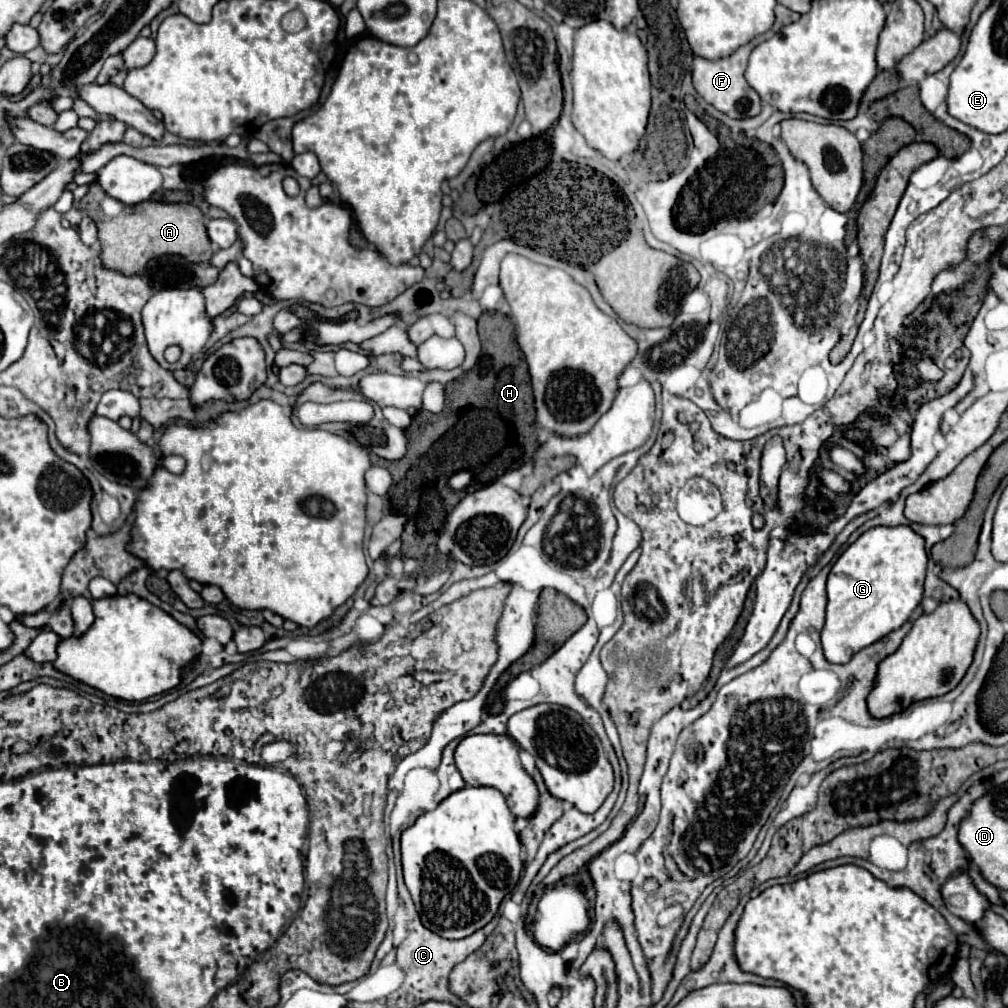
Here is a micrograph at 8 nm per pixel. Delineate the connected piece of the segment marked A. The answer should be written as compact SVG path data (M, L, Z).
M93 184L89 192L81 200L81 210L91 216L99 228L99 242L101 242L101 258L103 266L111 270L119 270L123 274L135 274L151 258L163 254L181 254L191 262L209 262L213 256L213 244L207 238L207 228L203 224L203 212L195 204L171 204L159 200L141 202L135 210L125 210L115 218L109 218L101 210L99 186Z

